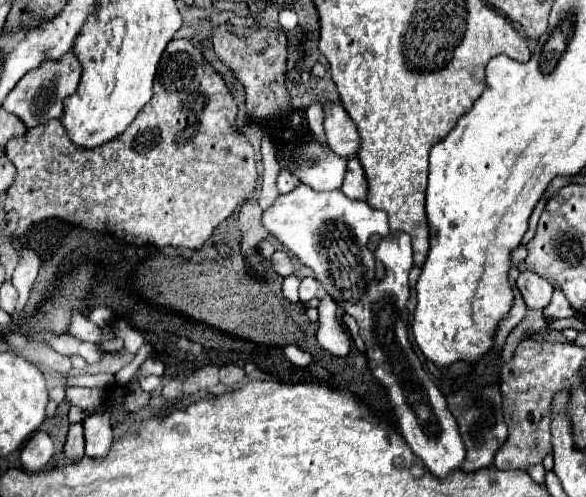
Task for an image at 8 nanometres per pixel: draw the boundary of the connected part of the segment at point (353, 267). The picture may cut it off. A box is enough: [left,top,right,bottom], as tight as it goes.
[262,186,466,478]

